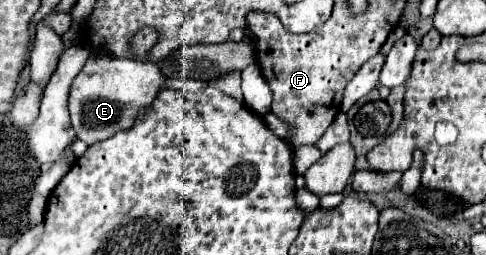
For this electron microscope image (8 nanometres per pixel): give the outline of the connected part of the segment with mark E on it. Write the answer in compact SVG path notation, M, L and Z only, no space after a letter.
M92 53L70 89L70 117L76 137L86 145L100 143L118 131L132 129L138 115L152 107L152 101L164 89L166 77L156 63L142 63L134 59L104 57L104 53Z

